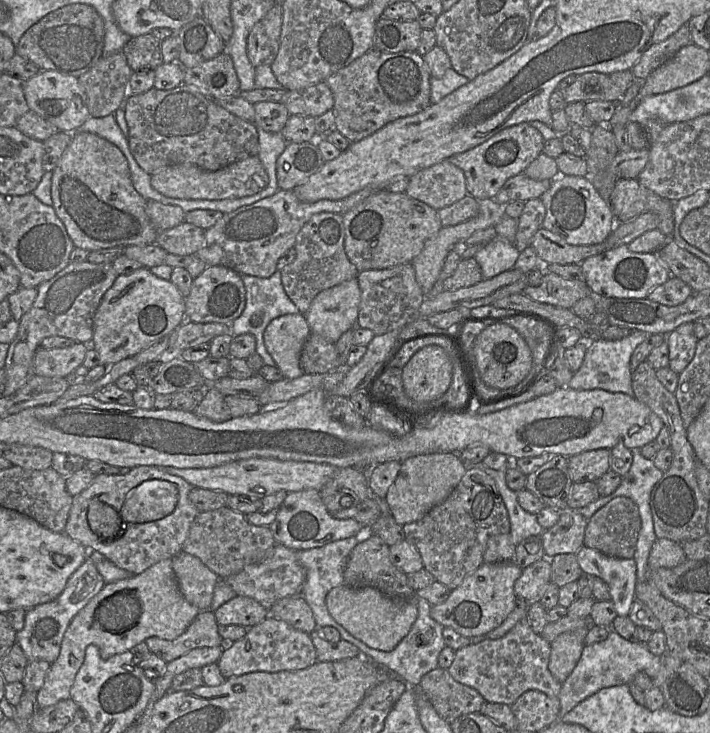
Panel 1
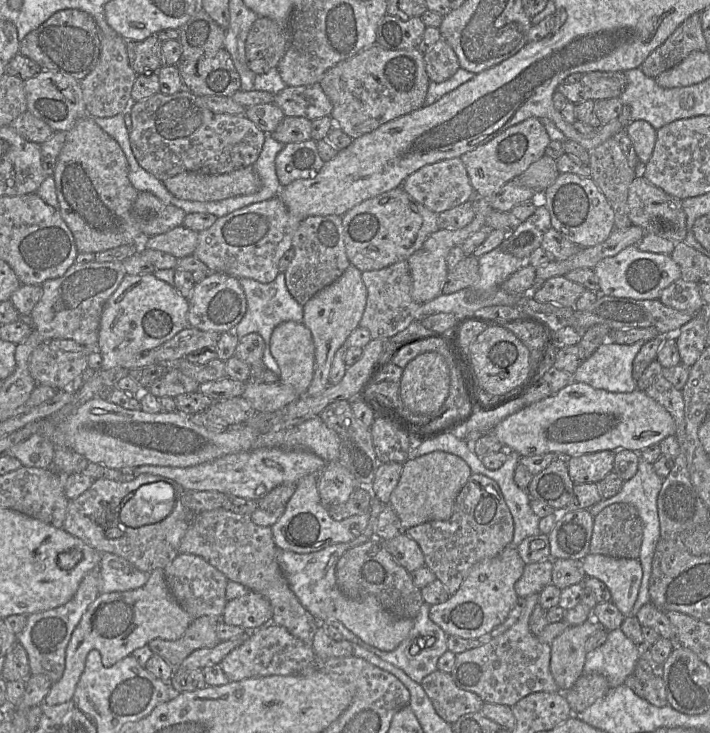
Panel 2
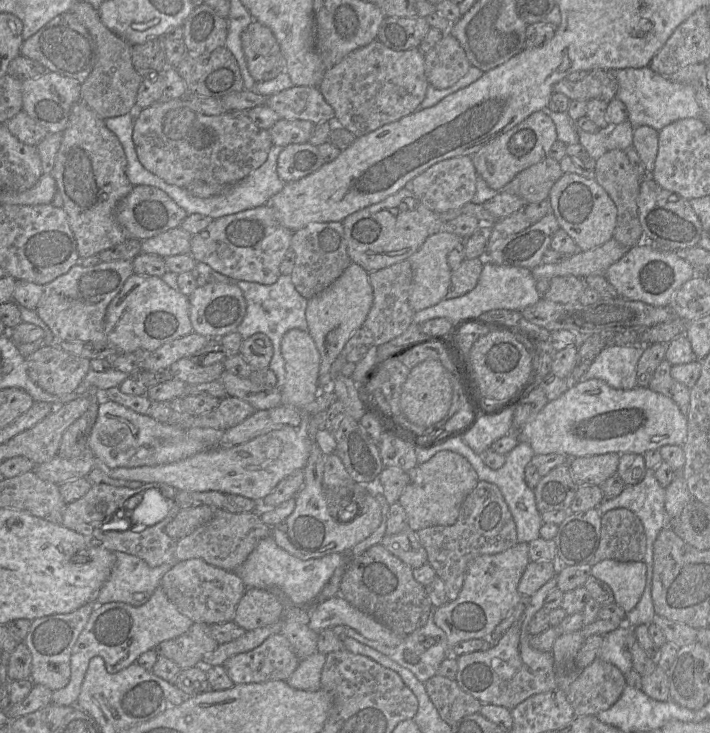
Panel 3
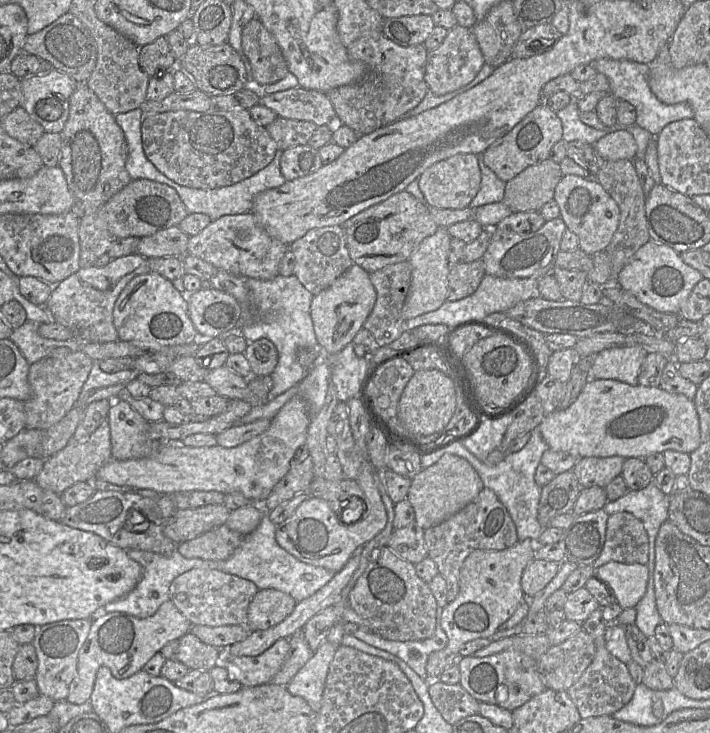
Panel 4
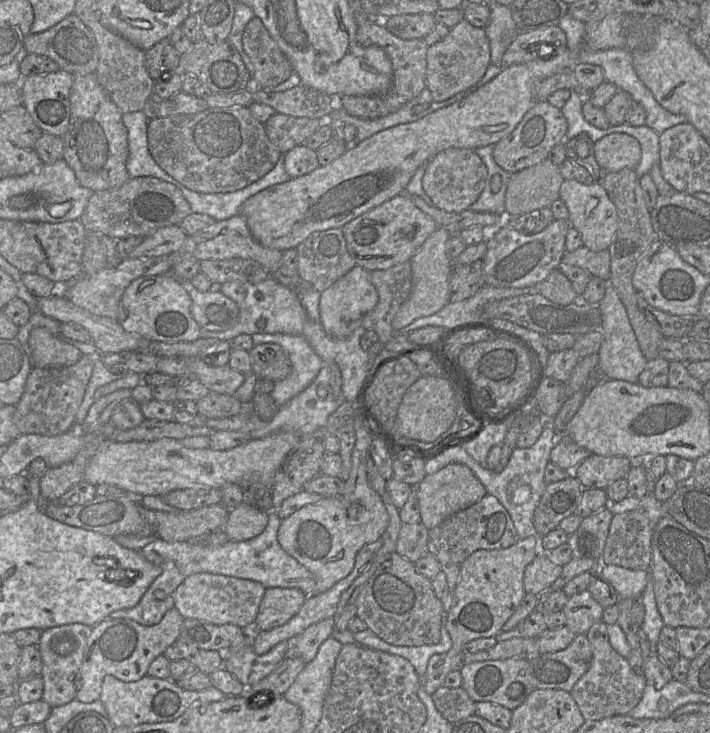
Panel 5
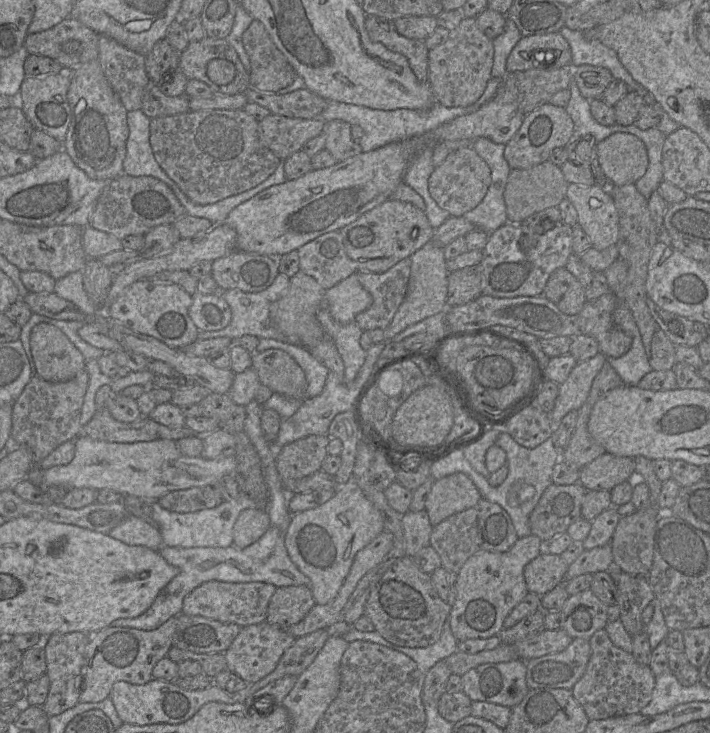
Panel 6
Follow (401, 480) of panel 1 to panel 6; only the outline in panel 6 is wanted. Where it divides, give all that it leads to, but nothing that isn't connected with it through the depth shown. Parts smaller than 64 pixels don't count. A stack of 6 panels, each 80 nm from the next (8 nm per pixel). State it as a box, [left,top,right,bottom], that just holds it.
[425,472,481,527]

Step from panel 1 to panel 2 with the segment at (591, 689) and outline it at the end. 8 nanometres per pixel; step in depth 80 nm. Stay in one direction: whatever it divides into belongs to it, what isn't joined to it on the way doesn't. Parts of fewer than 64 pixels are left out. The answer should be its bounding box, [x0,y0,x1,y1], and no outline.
[583,628,642,688]

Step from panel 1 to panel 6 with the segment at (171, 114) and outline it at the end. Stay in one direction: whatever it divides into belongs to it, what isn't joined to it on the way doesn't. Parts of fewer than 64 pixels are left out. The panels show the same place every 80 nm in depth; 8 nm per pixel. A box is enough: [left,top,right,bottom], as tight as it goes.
[150,109,280,204]

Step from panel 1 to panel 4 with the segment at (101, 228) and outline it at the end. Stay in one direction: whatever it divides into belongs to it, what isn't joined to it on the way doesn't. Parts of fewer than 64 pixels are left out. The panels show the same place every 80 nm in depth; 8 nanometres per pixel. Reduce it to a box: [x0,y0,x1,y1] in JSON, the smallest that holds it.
[58,83,132,267]

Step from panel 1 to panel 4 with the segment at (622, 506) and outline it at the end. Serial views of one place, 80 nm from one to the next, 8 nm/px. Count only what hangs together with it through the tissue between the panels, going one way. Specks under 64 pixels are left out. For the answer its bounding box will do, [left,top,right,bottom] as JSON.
[592,512,648,569]

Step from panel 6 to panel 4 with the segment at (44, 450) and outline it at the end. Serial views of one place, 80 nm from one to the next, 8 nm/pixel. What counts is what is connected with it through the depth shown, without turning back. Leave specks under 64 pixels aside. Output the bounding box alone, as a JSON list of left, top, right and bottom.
[24,348,94,429]

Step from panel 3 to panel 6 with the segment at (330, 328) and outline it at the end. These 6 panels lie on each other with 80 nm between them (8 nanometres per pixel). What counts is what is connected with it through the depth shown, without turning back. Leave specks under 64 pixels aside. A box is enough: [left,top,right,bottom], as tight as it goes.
[325,272,373,324]

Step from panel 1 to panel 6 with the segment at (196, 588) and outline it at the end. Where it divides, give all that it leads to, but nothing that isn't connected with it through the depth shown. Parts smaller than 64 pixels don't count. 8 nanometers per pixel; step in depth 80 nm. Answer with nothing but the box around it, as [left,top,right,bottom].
[182,581,276,627]

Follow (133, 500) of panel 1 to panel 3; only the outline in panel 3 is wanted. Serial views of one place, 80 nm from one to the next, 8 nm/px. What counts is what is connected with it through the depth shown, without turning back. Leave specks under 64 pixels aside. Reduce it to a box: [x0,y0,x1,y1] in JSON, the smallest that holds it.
[127,487,170,531]

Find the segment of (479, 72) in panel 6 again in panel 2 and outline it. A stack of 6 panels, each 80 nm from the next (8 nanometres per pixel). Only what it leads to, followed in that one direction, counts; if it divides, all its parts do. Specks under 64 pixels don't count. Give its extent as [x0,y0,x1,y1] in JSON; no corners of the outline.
[424,39,460,83]

